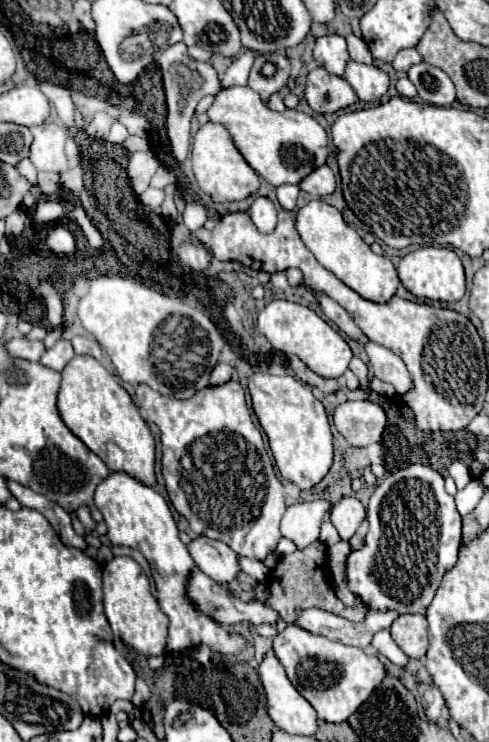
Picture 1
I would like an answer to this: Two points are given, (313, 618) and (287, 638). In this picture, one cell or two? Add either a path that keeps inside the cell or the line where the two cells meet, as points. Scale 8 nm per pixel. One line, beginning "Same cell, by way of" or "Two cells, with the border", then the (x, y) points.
Two cells, with the border (294, 622), (299, 628), (304, 628), (307, 632), (311, 632), (311, 634), (324, 636), (329, 640), (347, 644), (347, 646), (367, 650)

